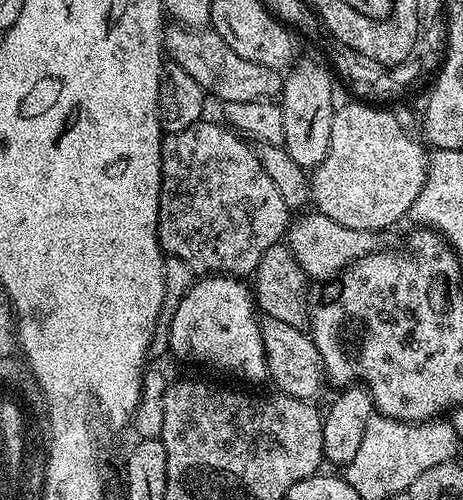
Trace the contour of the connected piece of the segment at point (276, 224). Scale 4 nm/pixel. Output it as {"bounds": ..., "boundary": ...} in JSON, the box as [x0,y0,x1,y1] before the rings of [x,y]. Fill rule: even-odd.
{"bounds":[160,122,290,276],"boundary":[[[201,122],[181,132],[173,132],[163,137],[160,145],[160,247],[168,256],[176,256],[182,262],[186,262],[186,266],[190,266],[193,274],[229,272],[232,276],[244,276],[247,272],[248,275],[255,273],[258,262],[262,262],[262,254],[266,254],[270,246],[281,243],[285,239],[290,227],[290,219],[288,220],[290,209],[282,202],[282,194],[278,194],[270,174],[266,174],[262,162],[256,157],[253,145],[247,139],[237,135],[235,131],[229,130],[223,123],[221,124]]]}

